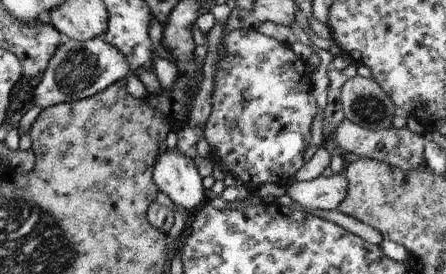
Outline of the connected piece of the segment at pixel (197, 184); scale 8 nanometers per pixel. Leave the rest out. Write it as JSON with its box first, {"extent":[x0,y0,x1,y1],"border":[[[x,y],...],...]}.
{"extent":[153,148,204,212],"border":[[[177,148],[161,152],[154,166],[153,179],[159,190],[173,200],[174,206],[194,212],[204,198],[203,178],[195,160]]]}

